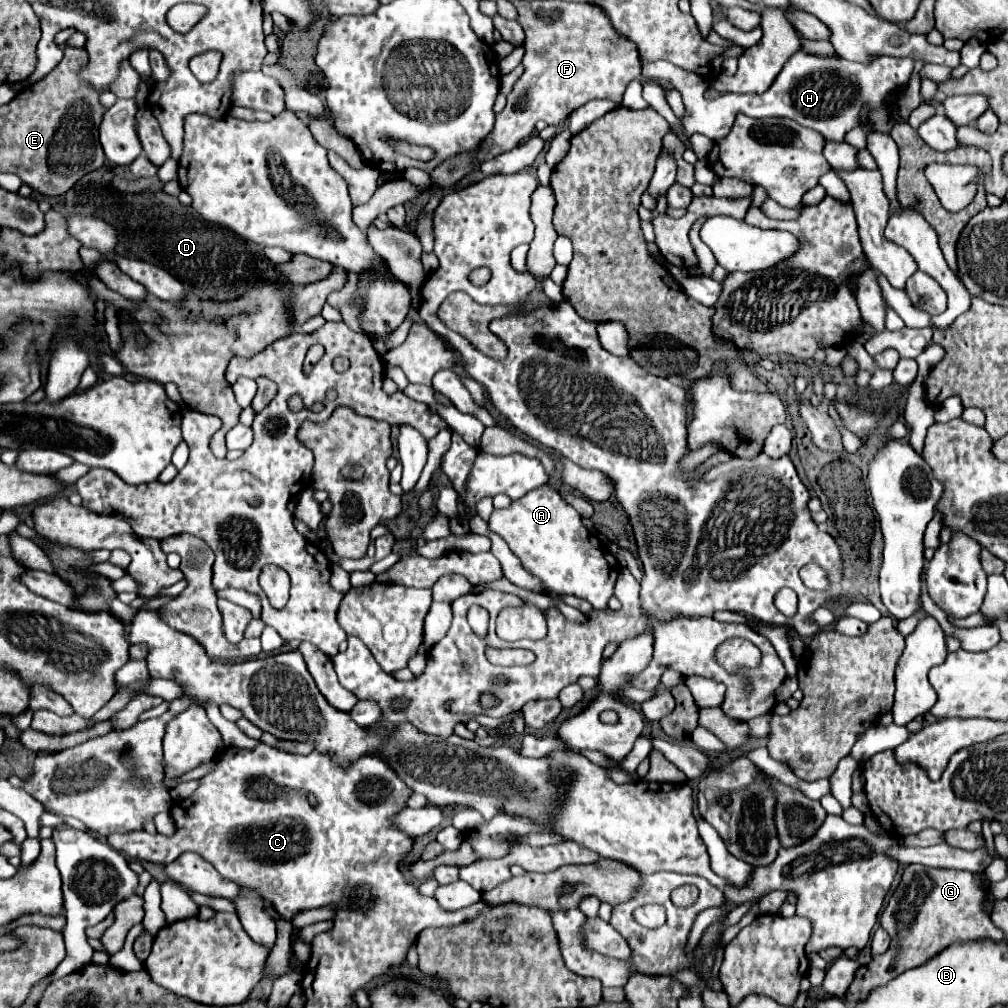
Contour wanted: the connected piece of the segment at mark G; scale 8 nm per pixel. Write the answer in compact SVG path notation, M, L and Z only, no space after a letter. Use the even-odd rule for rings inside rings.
M908 865L902 881L892 893L880 923L890 935L890 947L886 953L872 955L872 961L856 971L854 981L846 991L846 1003L854 1005L862 1001L868 991L888 983L906 969L926 963L930 957L956 941L974 941L988 937L992 941L1004 941L1004 933L992 923L990 913L984 907L988 889L980 885L974 873L968 871L940 871L924 865Z

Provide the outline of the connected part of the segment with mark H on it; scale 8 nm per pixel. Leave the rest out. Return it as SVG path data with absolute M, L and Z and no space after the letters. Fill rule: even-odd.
M800 49L796 55L788 59L786 67L780 71L780 77L762 95L726 93L712 101L704 97L709 88L709 83L705 79L698 77L696 73L678 69L672 63L666 61L648 63L642 67L642 73L668 79L682 93L686 105L686 117L682 119L682 123L688 135L702 133L710 139L722 139L732 129L736 115L744 113L754 119L786 117L800 123L802 127L822 133L828 141L842 143L846 133L860 125L864 107L868 107L868 113L874 109L890 107L892 93L898 91L902 85L908 85L912 69L914 69L912 59L892 59L884 55L880 59L872 59L872 63L852 63L848 59L840 59L840 55L820 57Z

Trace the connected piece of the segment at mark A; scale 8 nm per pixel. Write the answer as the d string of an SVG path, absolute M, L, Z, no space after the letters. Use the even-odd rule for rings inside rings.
M542 485L522 499L512 501L508 509L494 509L488 525L508 543L522 567L542 581L546 591L588 599L594 609L607 608L618 577L618 561L608 547L582 525L578 511L568 505L556 489Z

